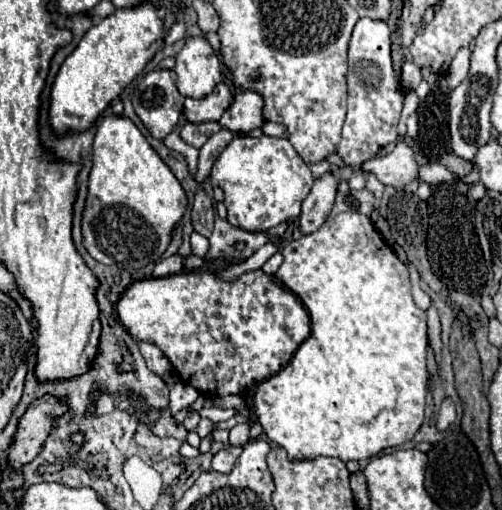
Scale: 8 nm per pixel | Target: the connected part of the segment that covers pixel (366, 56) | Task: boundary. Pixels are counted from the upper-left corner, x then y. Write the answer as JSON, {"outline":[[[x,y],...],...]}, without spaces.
{"outline":[[[363,17],[357,21],[349,43],[349,71],[347,71],[347,119],[343,125],[343,139],[337,147],[339,157],[347,167],[357,169],[363,161],[375,157],[383,147],[395,143],[399,137],[397,123],[403,109],[403,95],[391,67],[391,31],[385,21]]]}

